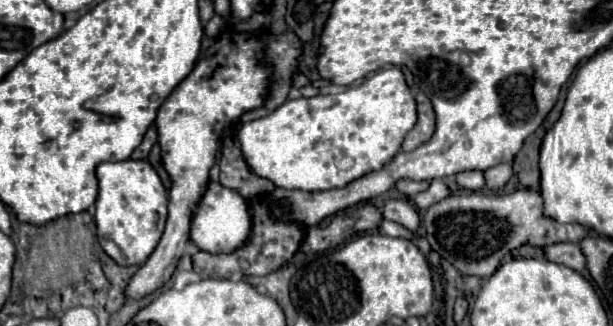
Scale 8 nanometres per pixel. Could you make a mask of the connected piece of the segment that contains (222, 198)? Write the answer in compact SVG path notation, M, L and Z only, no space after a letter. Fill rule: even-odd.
M210 180L206 192L196 204L190 220L190 240L198 250L206 250L208 254L230 254L230 250L238 250L242 242L250 238L250 208L248 200L240 196L236 190L222 186L220 182Z

